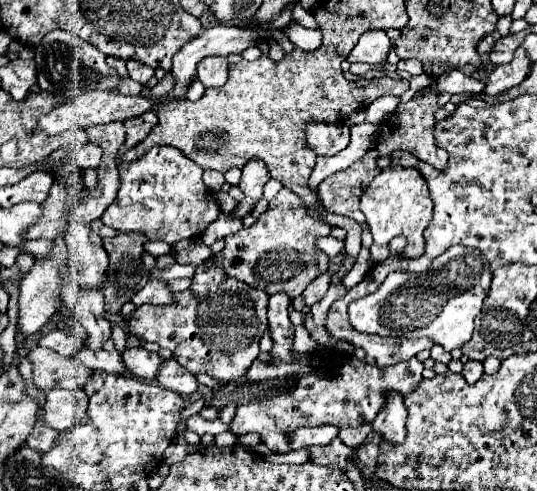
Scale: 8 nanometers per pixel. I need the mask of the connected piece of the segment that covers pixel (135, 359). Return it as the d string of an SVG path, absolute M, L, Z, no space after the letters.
M125 348L123 362L135 378L141 378L143 382L155 382L157 370L161 370L161 364L165 360L157 352L147 352L143 348Z

